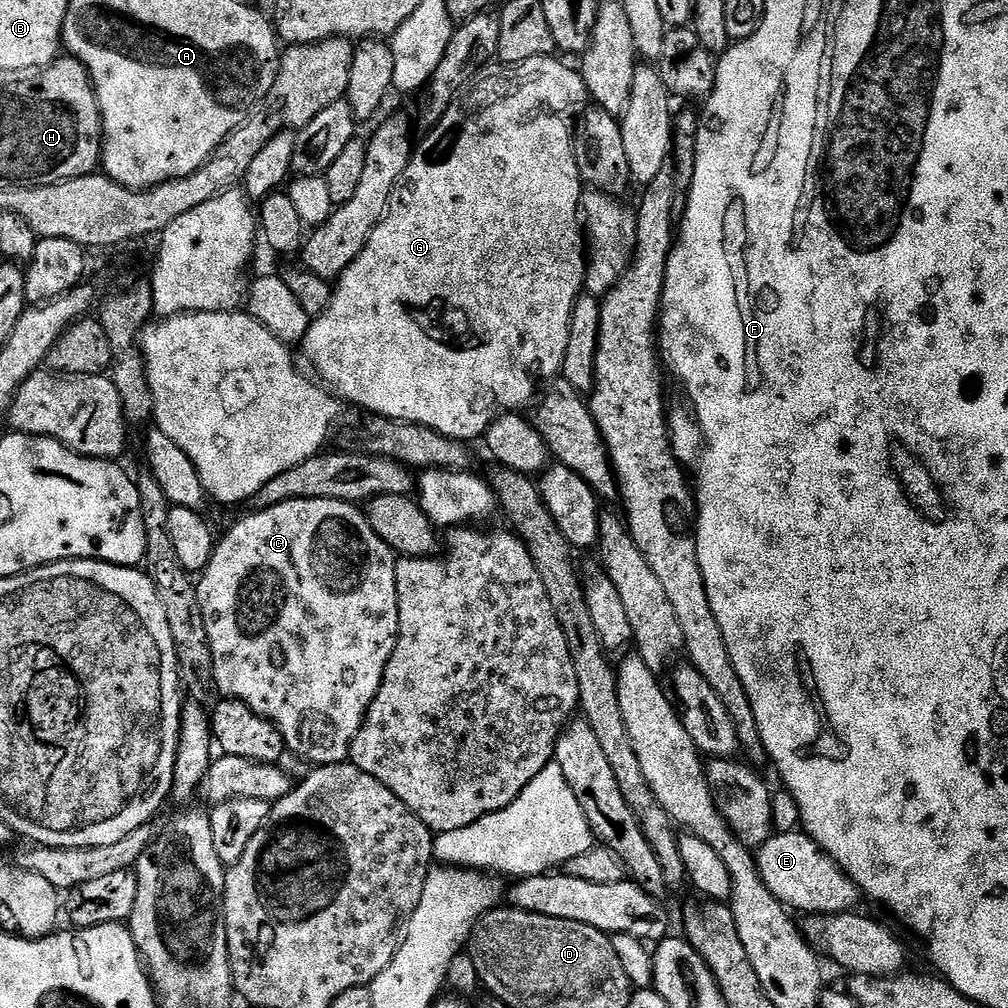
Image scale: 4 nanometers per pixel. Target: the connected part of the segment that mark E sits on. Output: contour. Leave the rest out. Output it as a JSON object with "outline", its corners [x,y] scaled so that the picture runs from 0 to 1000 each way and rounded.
{"outline":[[[797,823],[788,825],[770,825],[756,840],[749,842],[750,862],[760,877],[760,883],[772,891],[779,901],[802,905],[806,909],[832,909],[834,905],[844,905],[855,893],[855,886],[849,877],[833,862],[823,850],[808,836]]]}

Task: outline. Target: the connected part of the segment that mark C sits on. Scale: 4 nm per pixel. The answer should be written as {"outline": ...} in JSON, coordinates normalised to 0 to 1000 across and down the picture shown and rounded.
{"outline":[[[312,494],[311,496],[289,496],[288,498],[280,498],[276,502],[250,506],[247,509],[247,512],[240,513],[219,536],[217,533],[216,539],[211,543],[208,558],[202,563],[202,566],[194,579],[194,597],[200,605],[200,613],[202,614],[204,629],[206,630],[206,640],[210,646],[210,678],[213,686],[218,686],[219,688],[217,689],[219,691],[241,696],[253,710],[259,710],[262,714],[269,714],[275,724],[282,729],[283,743],[289,749],[291,746],[292,749],[299,750],[302,754],[307,754],[307,759],[316,760],[318,758],[342,757],[346,753],[349,745],[351,732],[355,728],[357,721],[361,719],[361,713],[365,707],[367,696],[371,696],[371,692],[375,688],[375,681],[379,681],[381,666],[387,657],[387,653],[391,649],[391,641],[397,628],[395,625],[395,589],[393,588],[393,558],[395,553],[387,542],[383,542],[383,538],[379,538],[379,534],[375,534],[375,530],[371,530],[369,520],[365,516],[364,511],[354,501],[345,500],[341,496],[320,496],[319,494]]]}

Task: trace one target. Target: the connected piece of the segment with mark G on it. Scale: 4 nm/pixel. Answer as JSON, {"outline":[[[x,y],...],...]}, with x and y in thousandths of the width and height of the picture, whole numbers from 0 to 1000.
{"outline":[[[551,55],[535,56],[517,63],[485,66],[477,70],[467,84],[448,100],[438,119],[426,130],[429,132],[418,143],[416,140],[412,144],[397,182],[389,190],[384,214],[373,225],[371,232],[367,232],[359,252],[355,252],[355,256],[351,256],[351,260],[347,260],[344,268],[332,279],[323,308],[307,320],[306,329],[300,338],[302,353],[310,360],[311,367],[314,369],[313,372],[338,398],[346,397],[362,405],[369,413],[382,413],[385,417],[398,417],[400,421],[423,423],[427,427],[435,427],[435,431],[439,433],[469,438],[475,433],[477,436],[494,414],[520,407],[516,405],[529,404],[528,369],[540,377],[557,372],[562,355],[562,339],[565,335],[567,305],[577,293],[581,265],[581,234],[577,229],[577,180],[567,148],[569,131],[565,119],[563,123],[560,115],[570,116],[576,104],[584,98],[584,93],[574,70],[552,59]]]}

